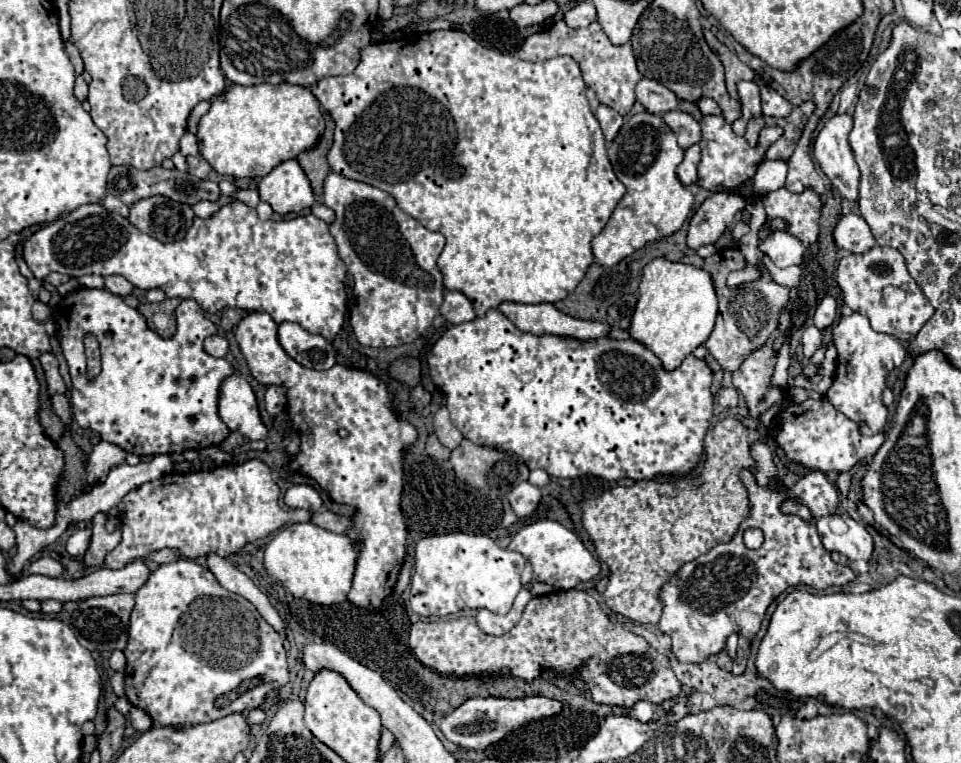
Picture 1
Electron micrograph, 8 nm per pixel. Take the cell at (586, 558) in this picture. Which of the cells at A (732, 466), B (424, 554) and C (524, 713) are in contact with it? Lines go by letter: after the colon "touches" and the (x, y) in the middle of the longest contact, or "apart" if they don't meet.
A: touches (598, 559)
B: touches (516, 551)
C: apart

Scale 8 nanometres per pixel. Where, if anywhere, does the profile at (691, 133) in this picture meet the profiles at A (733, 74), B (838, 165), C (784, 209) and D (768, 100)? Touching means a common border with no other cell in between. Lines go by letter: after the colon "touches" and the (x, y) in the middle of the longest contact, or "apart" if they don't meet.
A: apart
B: apart
C: apart
D: apart

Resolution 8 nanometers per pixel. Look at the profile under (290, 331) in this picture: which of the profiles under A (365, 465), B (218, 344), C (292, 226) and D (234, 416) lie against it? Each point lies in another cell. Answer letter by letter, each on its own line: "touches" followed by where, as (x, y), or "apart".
A: touches (295, 359)
B: apart
C: touches (305, 330)
D: apart

